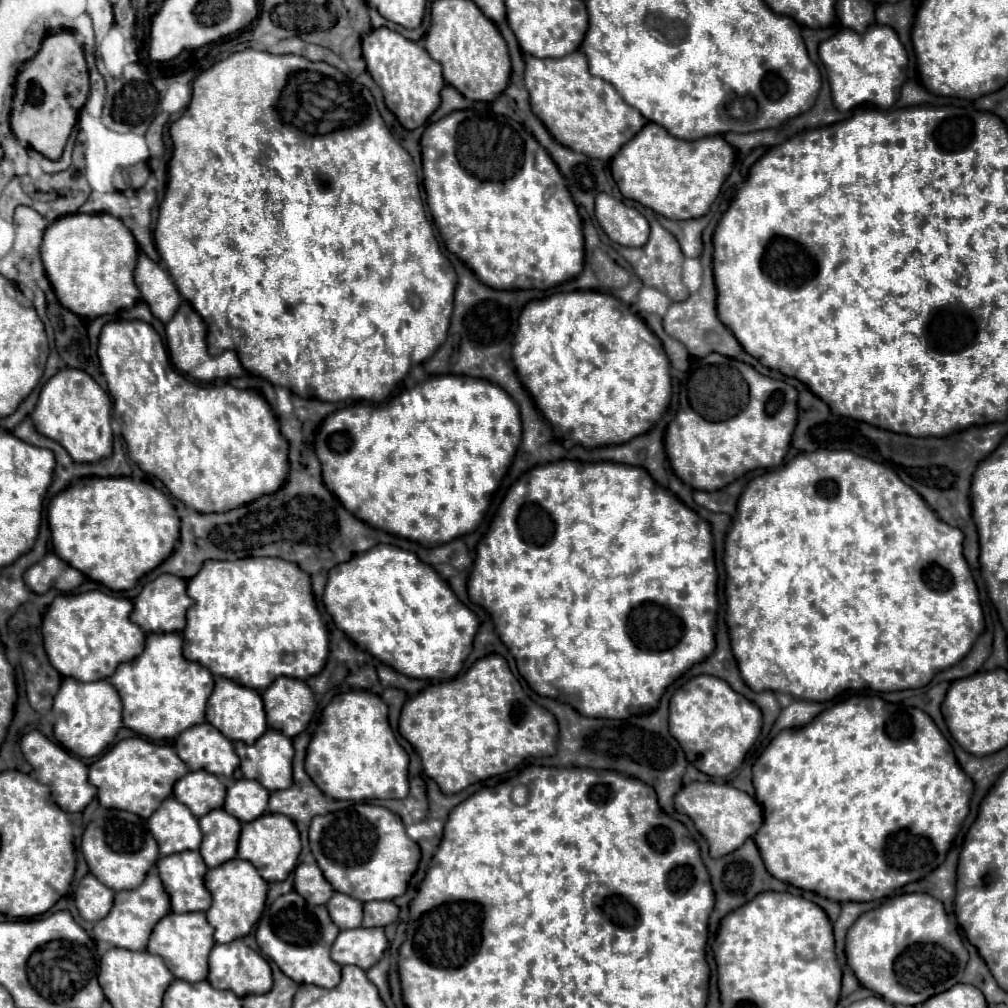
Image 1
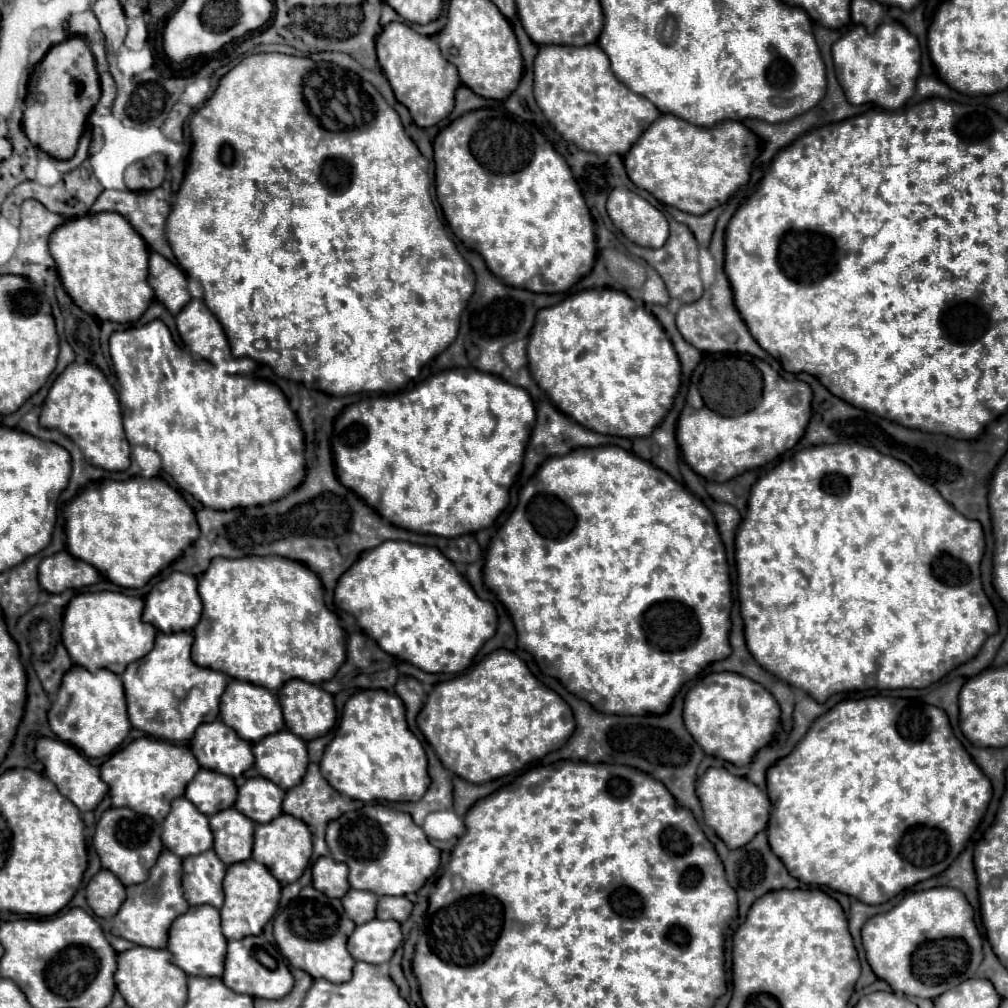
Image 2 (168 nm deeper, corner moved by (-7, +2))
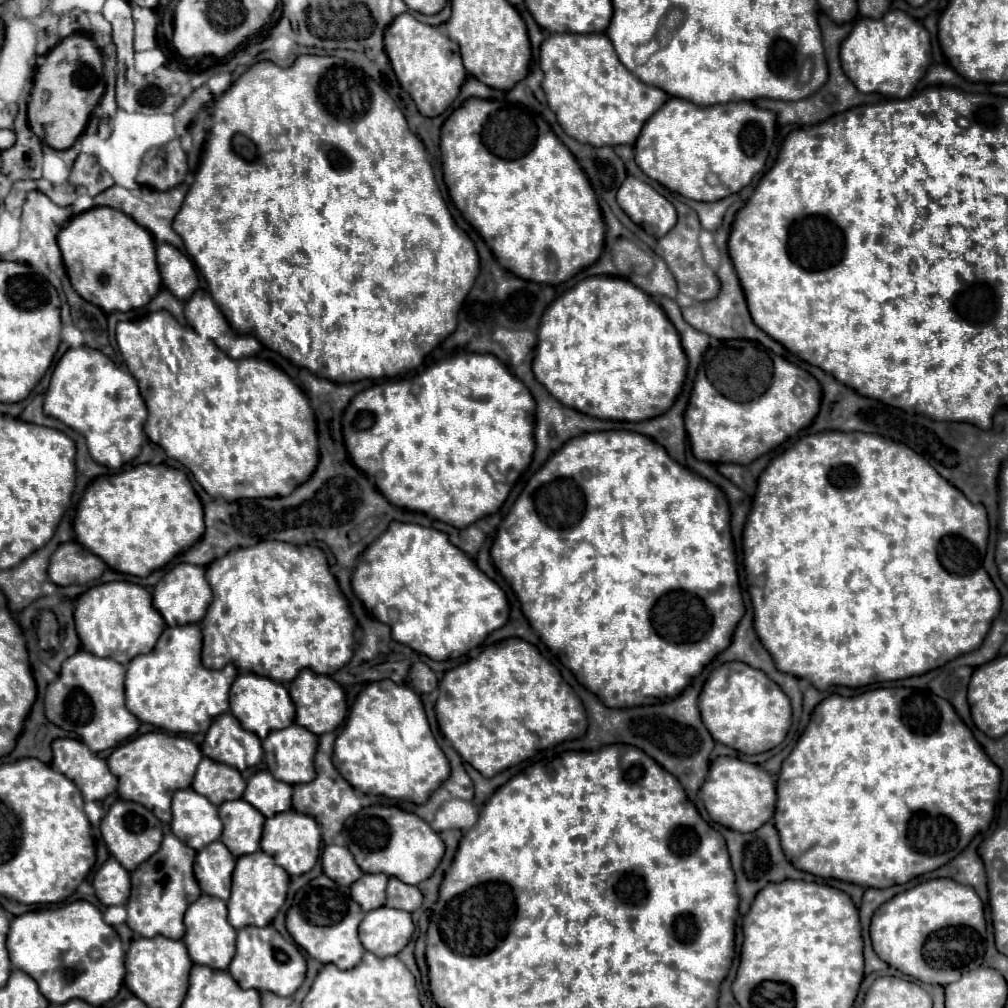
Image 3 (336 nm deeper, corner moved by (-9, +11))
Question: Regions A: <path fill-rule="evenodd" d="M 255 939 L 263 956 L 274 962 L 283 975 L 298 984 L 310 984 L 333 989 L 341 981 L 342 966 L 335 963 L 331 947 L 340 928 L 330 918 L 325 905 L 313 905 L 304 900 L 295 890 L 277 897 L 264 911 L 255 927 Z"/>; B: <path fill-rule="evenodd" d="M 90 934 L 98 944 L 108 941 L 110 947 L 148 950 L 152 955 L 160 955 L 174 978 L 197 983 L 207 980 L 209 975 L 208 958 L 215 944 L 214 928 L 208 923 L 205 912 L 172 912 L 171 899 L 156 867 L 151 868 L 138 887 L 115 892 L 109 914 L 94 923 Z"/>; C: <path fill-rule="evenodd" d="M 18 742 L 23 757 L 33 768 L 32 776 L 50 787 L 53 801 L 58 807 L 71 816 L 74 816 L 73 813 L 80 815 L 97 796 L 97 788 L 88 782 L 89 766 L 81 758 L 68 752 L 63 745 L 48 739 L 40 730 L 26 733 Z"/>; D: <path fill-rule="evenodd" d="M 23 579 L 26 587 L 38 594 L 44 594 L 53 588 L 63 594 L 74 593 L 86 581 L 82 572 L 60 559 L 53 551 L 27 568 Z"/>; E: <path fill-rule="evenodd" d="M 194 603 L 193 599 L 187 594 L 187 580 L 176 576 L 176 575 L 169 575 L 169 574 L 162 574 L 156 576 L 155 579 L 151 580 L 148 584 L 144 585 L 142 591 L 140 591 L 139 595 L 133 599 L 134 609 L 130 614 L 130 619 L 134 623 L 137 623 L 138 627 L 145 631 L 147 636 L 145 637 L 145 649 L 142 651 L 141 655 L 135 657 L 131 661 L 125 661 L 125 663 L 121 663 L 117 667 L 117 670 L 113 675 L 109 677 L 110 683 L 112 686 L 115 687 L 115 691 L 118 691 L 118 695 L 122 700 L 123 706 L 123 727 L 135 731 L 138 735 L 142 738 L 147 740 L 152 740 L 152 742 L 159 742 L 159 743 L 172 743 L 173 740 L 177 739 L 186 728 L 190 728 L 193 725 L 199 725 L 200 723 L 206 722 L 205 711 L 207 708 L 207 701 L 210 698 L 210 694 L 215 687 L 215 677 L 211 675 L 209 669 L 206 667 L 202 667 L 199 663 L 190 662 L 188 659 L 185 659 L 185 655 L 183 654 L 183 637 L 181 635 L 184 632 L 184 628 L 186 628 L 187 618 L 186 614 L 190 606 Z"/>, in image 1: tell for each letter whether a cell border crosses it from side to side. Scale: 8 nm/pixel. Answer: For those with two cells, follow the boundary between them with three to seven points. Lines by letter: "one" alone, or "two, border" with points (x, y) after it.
A: one
B: two, border (171, 912), (164, 915), (154, 925), (146, 944), (147, 949)
C: one
D: one
E: two, border (147, 634), (150, 631), (178, 632), (180, 634)

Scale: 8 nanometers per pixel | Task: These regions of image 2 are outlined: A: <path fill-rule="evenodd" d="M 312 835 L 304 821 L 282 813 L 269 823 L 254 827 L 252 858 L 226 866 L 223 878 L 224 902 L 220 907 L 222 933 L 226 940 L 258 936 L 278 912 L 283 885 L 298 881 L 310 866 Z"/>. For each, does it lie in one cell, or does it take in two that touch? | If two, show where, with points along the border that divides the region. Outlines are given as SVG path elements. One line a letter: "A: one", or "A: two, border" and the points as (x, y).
A: two, border (251, 858), (260, 862), (282, 885)

